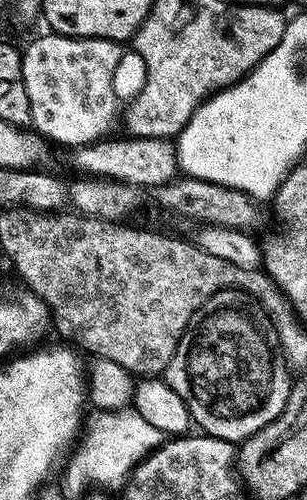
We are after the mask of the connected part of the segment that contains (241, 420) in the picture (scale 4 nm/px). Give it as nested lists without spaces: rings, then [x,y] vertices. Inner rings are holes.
[[[209,312],[198,315],[181,336],[180,350],[173,356],[173,361],[165,367],[163,379],[166,384],[183,398],[189,411],[189,419],[197,424],[206,436],[214,436],[220,440],[240,442],[253,431],[247,426],[247,415],[265,413],[266,419],[273,419],[285,408],[291,387],[290,369],[284,359],[269,345],[269,340],[257,329],[257,324],[249,316],[241,312]]]

